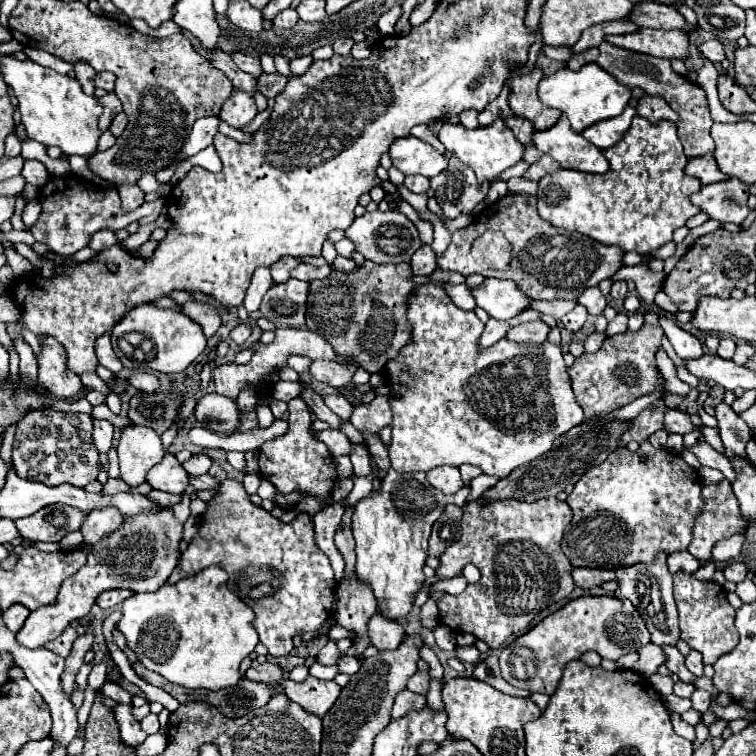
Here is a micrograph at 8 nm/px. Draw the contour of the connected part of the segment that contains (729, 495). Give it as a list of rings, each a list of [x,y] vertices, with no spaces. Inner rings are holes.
[[[721,481],[719,485],[705,485],[705,509],[693,529],[693,541],[689,553],[701,563],[711,561],[711,549],[717,541],[727,539],[745,529],[741,521],[739,503],[733,495],[731,483]]]

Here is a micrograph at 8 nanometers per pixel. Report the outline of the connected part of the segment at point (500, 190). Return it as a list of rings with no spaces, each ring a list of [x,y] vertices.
[[[493,181],[491,187],[489,187],[489,193],[487,193],[487,203],[499,201],[501,197],[505,197],[505,193],[509,193],[507,183],[505,181]]]

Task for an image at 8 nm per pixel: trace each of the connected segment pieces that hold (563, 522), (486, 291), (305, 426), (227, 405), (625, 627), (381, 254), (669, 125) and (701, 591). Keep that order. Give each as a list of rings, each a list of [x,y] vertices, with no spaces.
[[[557,497],[533,503],[505,499],[481,505],[473,501],[463,505],[461,537],[441,555],[437,575],[449,579],[461,573],[463,565],[475,563],[481,579],[461,595],[447,595],[437,601],[439,617],[455,633],[471,633],[491,649],[499,649],[509,637],[527,631],[539,611],[567,599],[575,589],[571,563],[561,551],[563,529],[571,521],[571,509]]]
[[[485,279],[485,283],[471,289],[471,295],[475,297],[477,307],[485,309],[495,319],[511,319],[521,309],[527,309],[531,301],[513,281],[501,279]]]
[[[297,397],[289,401],[289,431],[261,445],[259,475],[271,481],[277,487],[277,491],[283,495],[295,489],[305,491],[309,495],[329,495],[329,491],[337,481],[329,449],[321,441],[317,441],[309,429],[311,429],[309,407],[301,397]]]
[[[217,393],[203,395],[197,401],[193,415],[201,427],[207,427],[209,431],[215,433],[231,433],[239,425],[239,413],[235,401]]]
[[[579,597],[505,647],[499,655],[499,665],[505,681],[513,687],[553,695],[565,665],[579,659],[585,651],[593,649],[603,659],[617,661],[627,651],[637,651],[645,643],[649,643],[649,631],[631,601],[621,601],[617,597]]]
[[[373,211],[373,213],[363,213],[357,217],[351,227],[345,231],[345,237],[355,243],[355,249],[369,261],[383,265],[383,263],[401,263],[409,261],[411,255],[421,247],[421,239],[417,233],[417,227],[399,211]]]
[[[633,117],[629,131],[617,145],[605,151],[605,157],[611,165],[611,169],[605,175],[591,175],[565,169],[545,175],[539,181],[537,191],[539,215],[555,227],[579,231],[603,245],[615,245],[625,251],[637,251],[639,255],[647,255],[671,241],[675,229],[687,225],[691,217],[701,213],[701,209],[691,203],[691,195],[701,189],[701,181],[697,177],[685,175],[683,171],[687,165],[687,157],[683,153],[681,141],[677,137],[677,127],[673,121],[649,123],[643,117]]]
[[[677,573],[673,575],[673,583],[673,595],[679,609],[681,639],[687,641],[691,649],[703,653],[703,663],[713,665],[721,655],[737,647],[739,633],[735,629],[735,609],[729,605],[725,589],[713,581],[697,581],[693,575]]]

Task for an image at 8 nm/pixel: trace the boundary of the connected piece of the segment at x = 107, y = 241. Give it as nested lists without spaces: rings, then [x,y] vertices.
[[[103,229],[103,231],[97,231],[97,233],[91,237],[89,249],[93,249],[93,251],[103,251],[103,249],[107,249],[107,247],[115,245],[115,241],[117,241],[117,239],[115,239],[113,231]]]

